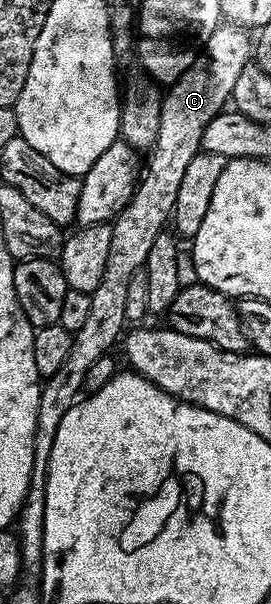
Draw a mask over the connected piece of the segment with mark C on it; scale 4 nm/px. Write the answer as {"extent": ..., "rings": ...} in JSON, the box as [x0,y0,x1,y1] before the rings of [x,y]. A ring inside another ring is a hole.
{"extent":[16,23,251,577],"rings":[[[219,23],[217,30],[206,39],[204,54],[195,56],[190,67],[169,85],[170,92],[168,88],[162,97],[160,130],[149,153],[150,165],[147,168],[145,165],[128,206],[124,206],[124,210],[118,213],[110,224],[112,250],[108,254],[108,266],[104,266],[104,278],[100,278],[100,286],[96,286],[96,290],[90,293],[92,310],[88,310],[84,326],[80,326],[80,330],[73,333],[72,350],[68,352],[64,366],[60,366],[60,370],[56,370],[56,374],[52,374],[42,384],[40,406],[36,414],[30,489],[24,498],[22,509],[18,511],[16,521],[18,556],[22,559],[21,567],[24,572],[26,567],[26,572],[30,576],[37,577],[42,571],[46,475],[52,454],[52,442],[56,442],[56,430],[60,427],[64,414],[68,414],[68,410],[72,410],[72,406],[79,399],[91,366],[101,356],[107,355],[111,351],[110,347],[117,340],[119,343],[128,324],[124,314],[124,306],[128,299],[128,282],[132,282],[134,275],[145,269],[152,242],[164,232],[168,221],[173,217],[180,182],[184,179],[188,162],[192,162],[192,158],[198,156],[202,146],[204,126],[208,126],[208,122],[212,122],[212,118],[216,118],[231,103],[236,78],[240,78],[240,70],[244,70],[244,66],[251,63],[251,60],[251,33],[245,28],[235,27],[234,24]]]}

